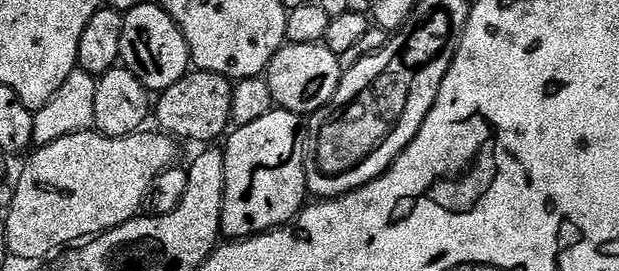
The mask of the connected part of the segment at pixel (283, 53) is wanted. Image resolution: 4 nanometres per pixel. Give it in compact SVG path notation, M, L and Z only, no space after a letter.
M291 42L282 46L279 52L275 52L267 71L267 81L274 103L280 109L292 114L311 116L323 109L335 96L342 73L340 57L324 44Z

